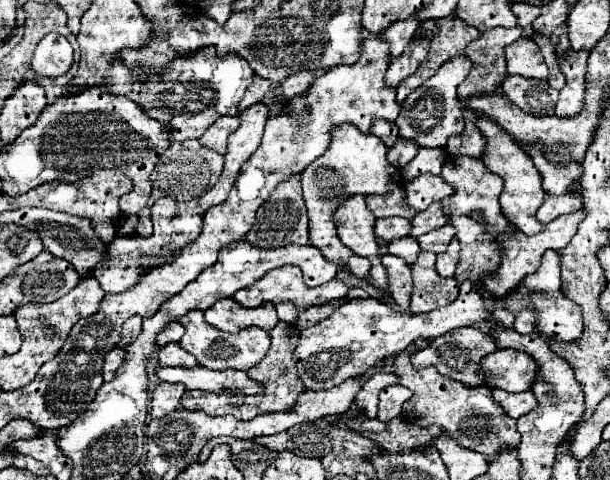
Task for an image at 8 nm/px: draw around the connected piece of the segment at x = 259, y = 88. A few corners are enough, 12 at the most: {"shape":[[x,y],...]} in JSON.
{"shape":[[255,78],[239,102],[239,112],[259,104],[271,82]]}

